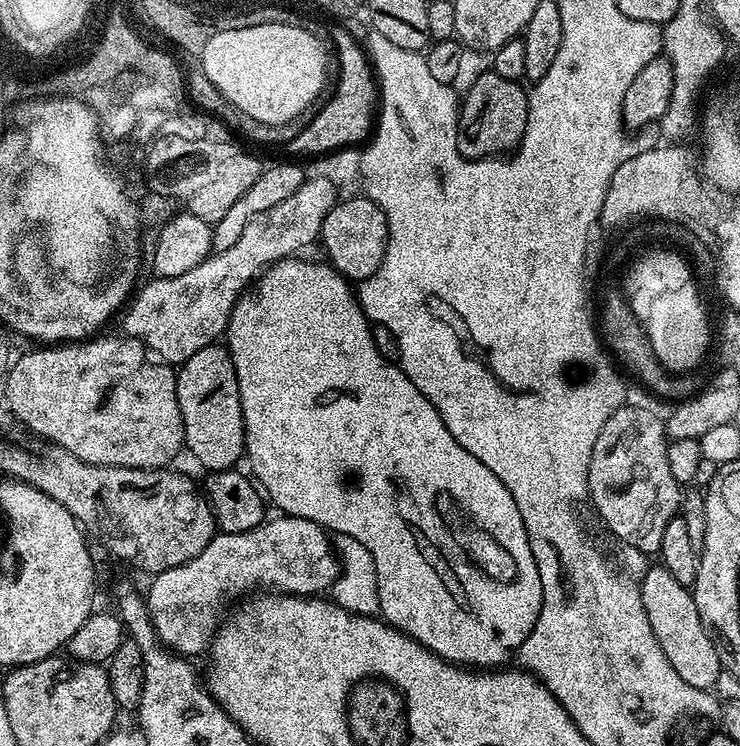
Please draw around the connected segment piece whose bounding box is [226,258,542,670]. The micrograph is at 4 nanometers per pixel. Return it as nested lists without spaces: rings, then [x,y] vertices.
[[[289,258],[268,265],[254,281],[256,292],[243,292],[236,299],[232,316],[228,319],[226,347],[238,378],[238,394],[244,415],[244,451],[246,464],[252,467],[251,475],[263,495],[271,503],[273,500],[283,515],[306,518],[336,536],[354,538],[354,542],[362,542],[362,546],[370,550],[370,558],[374,558],[374,570],[378,574],[379,615],[393,628],[414,638],[443,660],[461,666],[475,666],[480,670],[499,669],[507,665],[504,663],[511,656],[513,659],[522,642],[526,642],[542,610],[542,578],[538,578],[538,566],[530,550],[522,514],[518,514],[518,505],[514,503],[510,490],[498,482],[497,476],[487,466],[482,466],[470,450],[458,446],[454,434],[446,430],[442,414],[438,414],[430,398],[426,398],[426,394],[410,382],[399,363],[382,358],[378,346],[374,346],[370,321],[360,308],[353,285],[327,262],[311,264],[300,259],[304,258]]]

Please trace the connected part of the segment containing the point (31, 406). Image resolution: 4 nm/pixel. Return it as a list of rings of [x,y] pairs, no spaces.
[[[104,335],[63,346],[40,346],[37,352],[15,357],[3,377],[7,411],[44,442],[65,448],[87,464],[169,467],[184,448],[176,372],[150,358],[144,345],[131,336]]]

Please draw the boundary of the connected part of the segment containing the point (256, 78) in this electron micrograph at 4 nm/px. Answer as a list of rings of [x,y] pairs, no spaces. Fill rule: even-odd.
[[[282,24],[213,31],[198,57],[198,63],[204,67],[205,78],[232,107],[242,110],[242,114],[250,114],[250,118],[263,124],[281,124],[290,122],[290,118],[298,118],[302,110],[313,107],[321,99],[320,91],[326,88],[328,78],[328,59],[329,53],[324,53],[314,33],[307,32],[300,24]]]

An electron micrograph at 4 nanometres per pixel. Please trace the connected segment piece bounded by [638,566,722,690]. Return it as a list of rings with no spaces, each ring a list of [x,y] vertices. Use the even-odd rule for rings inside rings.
[[[663,566],[655,567],[638,580],[642,607],[646,609],[646,618],[650,618],[654,638],[658,638],[662,654],[666,654],[670,666],[674,666],[674,671],[682,677],[682,682],[686,682],[686,686],[705,690],[715,689],[716,679],[722,671],[718,650],[712,641],[712,635],[706,630],[698,614],[698,606],[691,591],[682,586],[682,582],[674,579],[670,570],[666,570]]]

